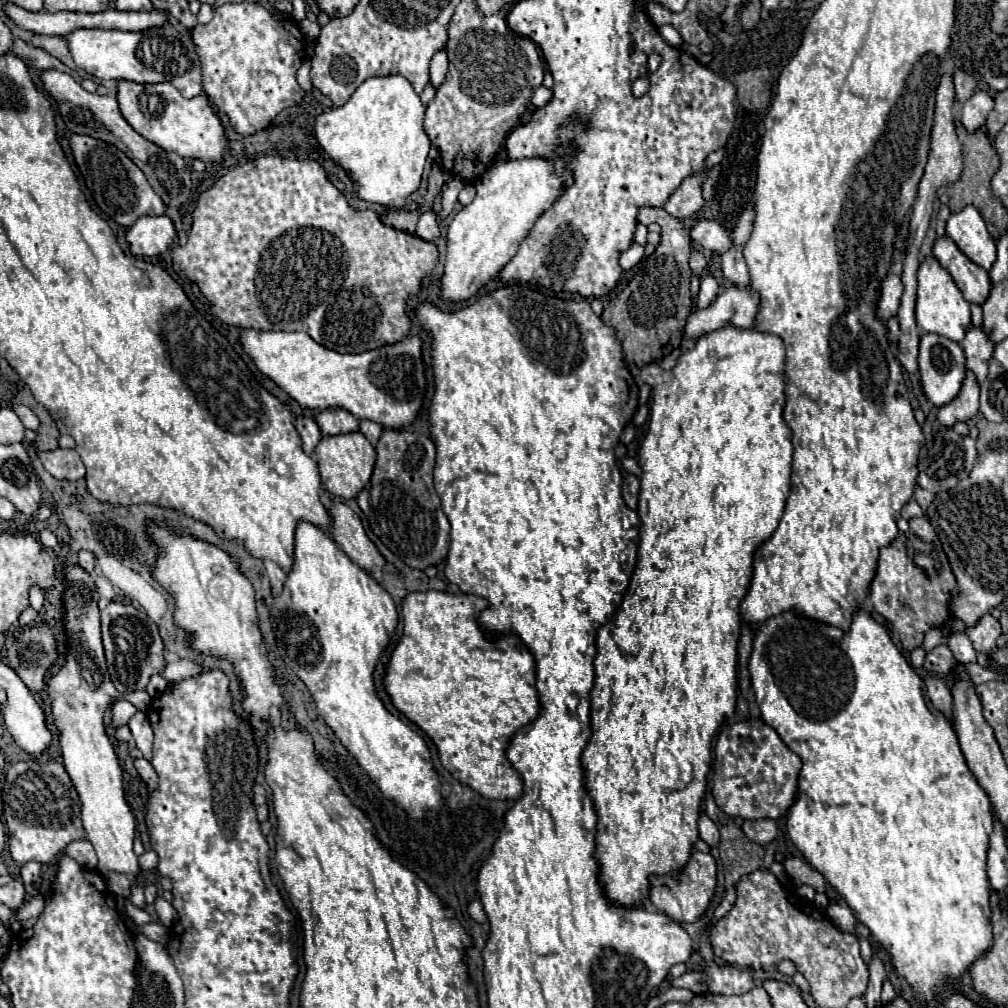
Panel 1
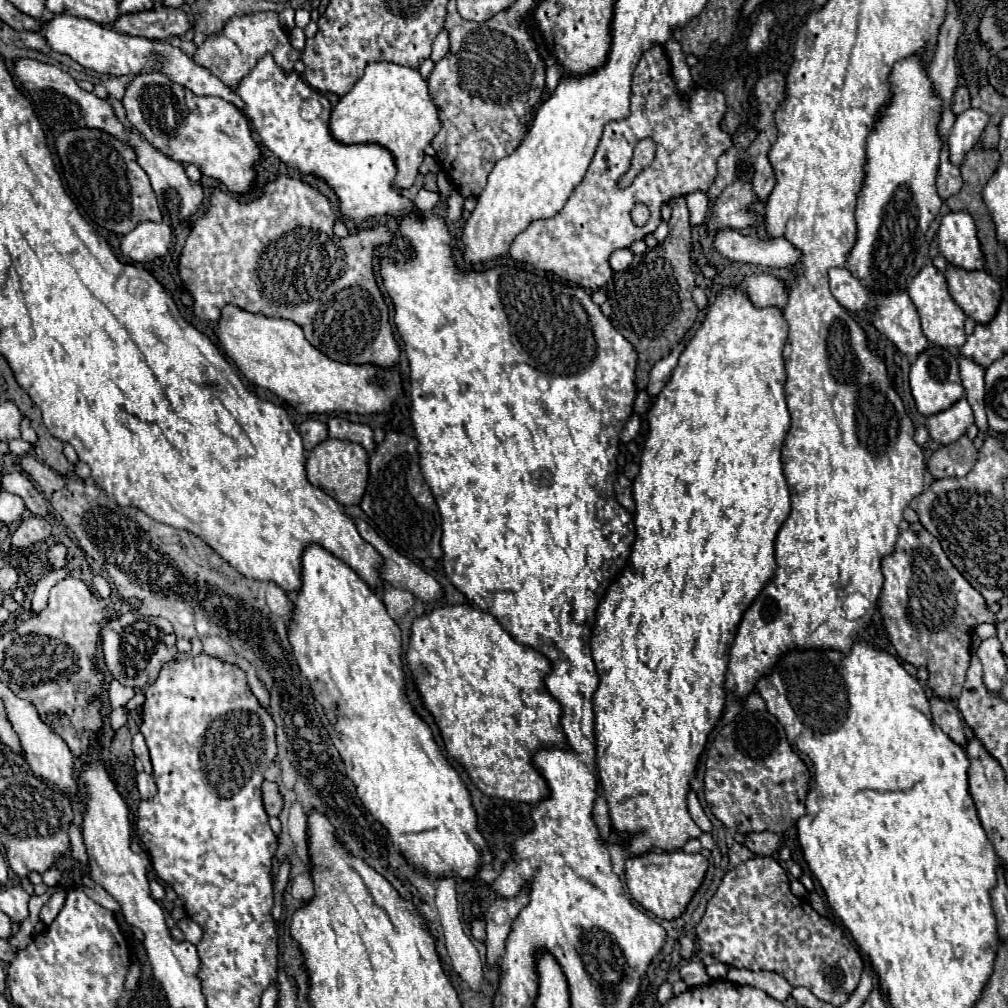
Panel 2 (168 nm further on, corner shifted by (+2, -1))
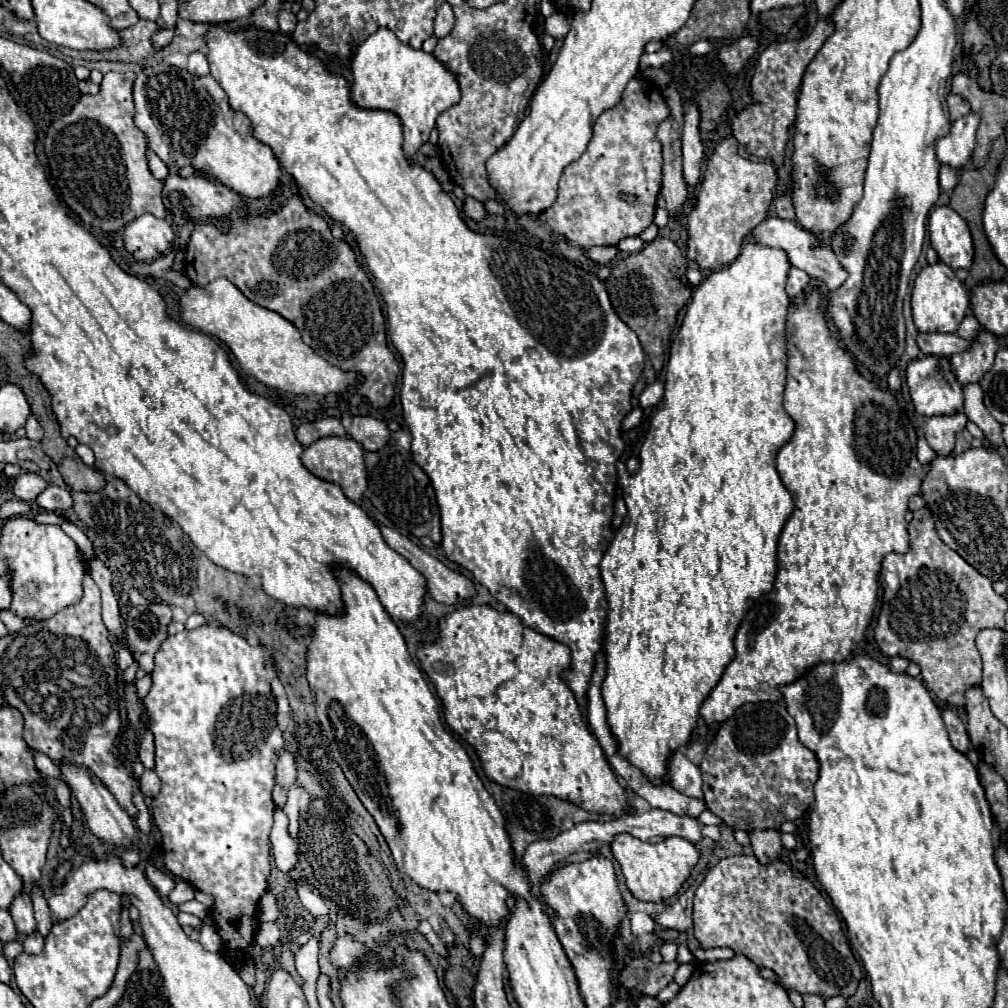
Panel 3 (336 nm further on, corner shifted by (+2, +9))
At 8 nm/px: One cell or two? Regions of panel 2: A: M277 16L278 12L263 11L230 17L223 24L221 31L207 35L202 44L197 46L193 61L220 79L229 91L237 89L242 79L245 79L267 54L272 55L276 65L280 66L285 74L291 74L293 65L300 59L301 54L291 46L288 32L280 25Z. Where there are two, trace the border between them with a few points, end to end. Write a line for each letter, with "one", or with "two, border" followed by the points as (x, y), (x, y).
A: one

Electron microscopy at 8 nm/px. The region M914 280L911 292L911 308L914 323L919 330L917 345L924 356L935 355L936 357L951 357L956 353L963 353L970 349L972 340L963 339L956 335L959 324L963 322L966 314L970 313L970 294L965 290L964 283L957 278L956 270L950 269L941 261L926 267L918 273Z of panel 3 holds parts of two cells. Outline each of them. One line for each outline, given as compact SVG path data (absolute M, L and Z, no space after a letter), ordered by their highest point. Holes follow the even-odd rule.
M938 261L934 265L926 265L918 274L911 290L912 316L917 330L919 333L956 333L959 324L963 322L966 314L970 313L970 294L965 290L964 283L955 275L956 270Z
M918 333L917 345L924 356L951 357L970 349L972 340L958 337L956 333Z

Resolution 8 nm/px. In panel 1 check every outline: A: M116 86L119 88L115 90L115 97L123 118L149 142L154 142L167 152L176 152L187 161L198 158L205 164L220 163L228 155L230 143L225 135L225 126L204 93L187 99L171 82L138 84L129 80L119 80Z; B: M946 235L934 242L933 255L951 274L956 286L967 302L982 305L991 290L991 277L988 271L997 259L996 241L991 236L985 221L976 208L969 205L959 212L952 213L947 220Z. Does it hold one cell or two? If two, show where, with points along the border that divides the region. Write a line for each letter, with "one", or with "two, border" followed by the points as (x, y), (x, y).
A: one
B: two, border (945, 235), (970, 259), (987, 271)

